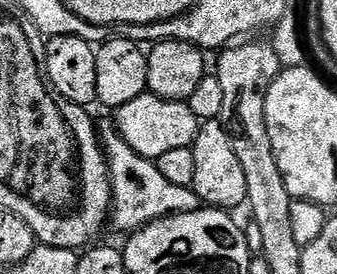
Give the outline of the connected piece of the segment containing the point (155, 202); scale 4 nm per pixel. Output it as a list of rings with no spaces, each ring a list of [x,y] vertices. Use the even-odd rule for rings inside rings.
[[[114,126],[102,128],[101,142],[107,156],[107,168],[111,170],[110,222],[119,231],[134,233],[157,219],[168,215],[180,215],[200,210],[201,204],[194,190],[181,185],[172,185],[157,169],[155,160],[141,157],[133,150]]]

